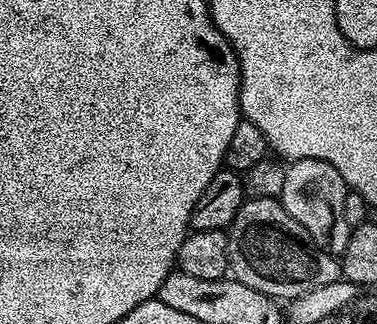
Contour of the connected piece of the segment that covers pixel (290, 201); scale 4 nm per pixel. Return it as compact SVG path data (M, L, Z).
M296 159L287 167L285 173L285 189L281 189L279 202L285 213L297 221L309 233L309 237L317 246L330 255L342 257L345 245L349 245L352 227L345 221L346 197L348 185L329 165L320 159Z

